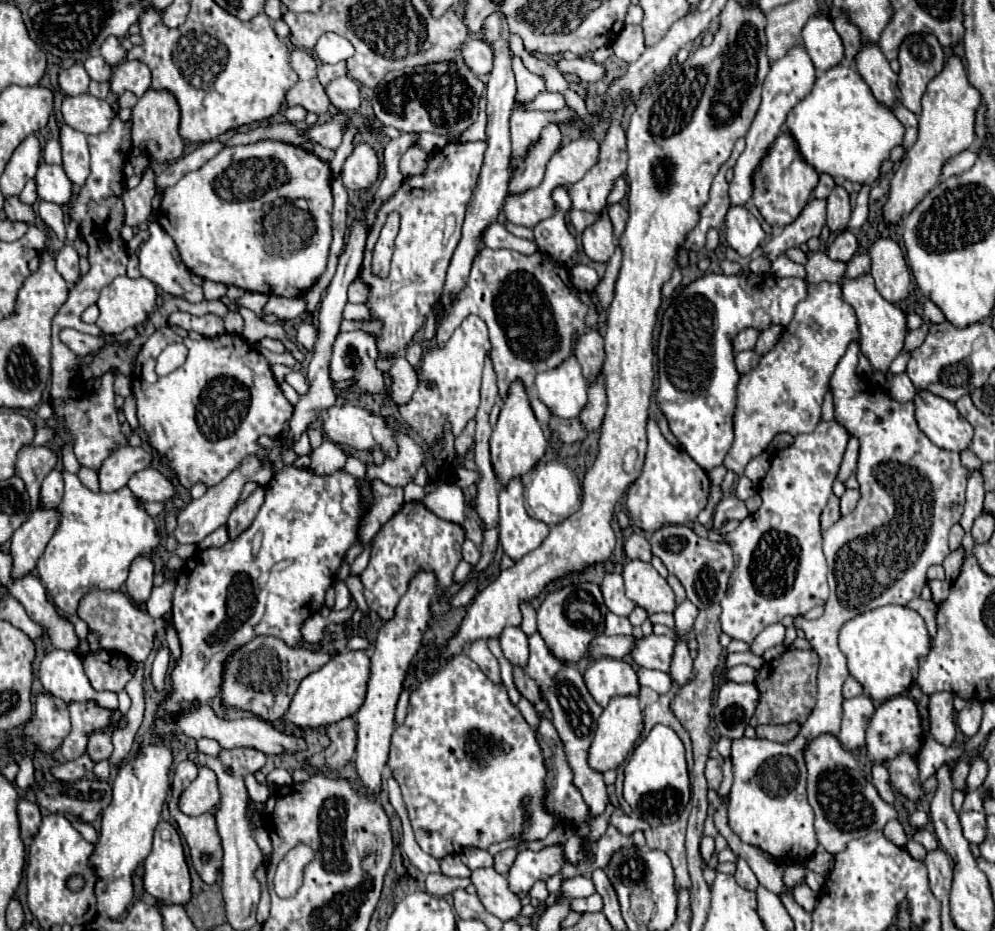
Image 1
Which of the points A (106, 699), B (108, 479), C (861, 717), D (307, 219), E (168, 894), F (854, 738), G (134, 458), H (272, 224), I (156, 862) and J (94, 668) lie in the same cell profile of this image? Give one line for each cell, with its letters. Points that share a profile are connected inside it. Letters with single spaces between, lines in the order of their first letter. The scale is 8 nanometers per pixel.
A
B G
C F
D H
E I
J

